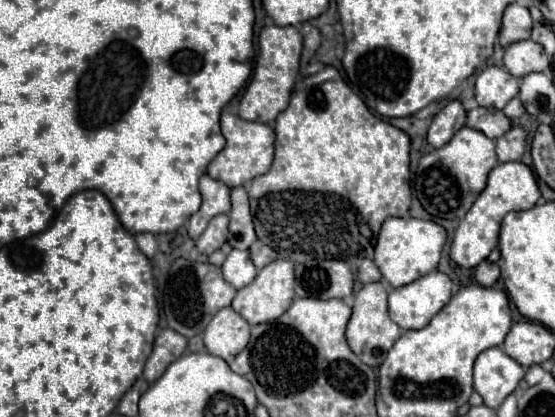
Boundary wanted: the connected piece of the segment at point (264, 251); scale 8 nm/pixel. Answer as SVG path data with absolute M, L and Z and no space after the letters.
M259 240L249 248L249 254L251 254L253 264L255 264L259 270L261 270L263 266L267 266L267 262L275 262L275 260L277 260L277 252L271 250L267 244L263 244L263 242L259 242Z

